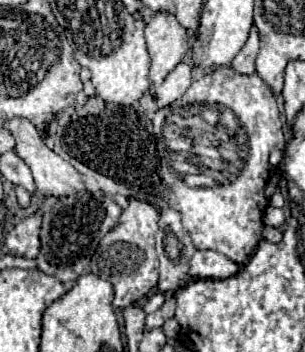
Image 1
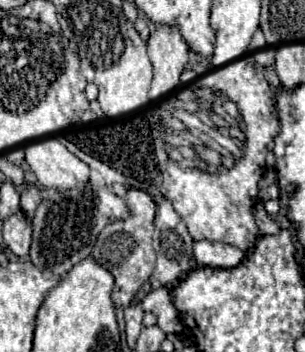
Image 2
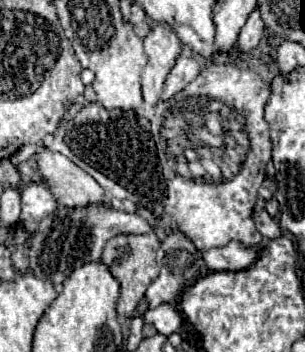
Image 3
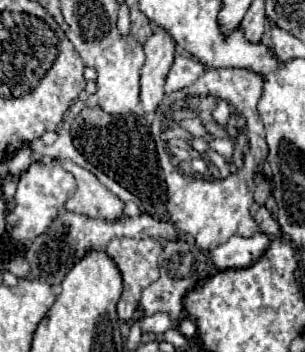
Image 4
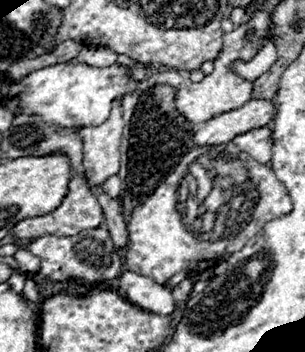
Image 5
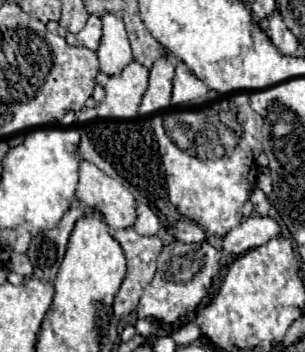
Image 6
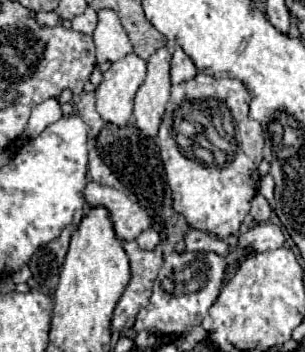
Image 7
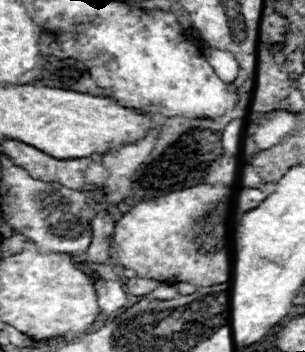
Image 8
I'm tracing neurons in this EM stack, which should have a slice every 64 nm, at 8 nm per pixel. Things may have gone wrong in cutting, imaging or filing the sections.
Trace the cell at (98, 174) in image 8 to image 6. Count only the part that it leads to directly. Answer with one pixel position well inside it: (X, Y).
(147, 224)

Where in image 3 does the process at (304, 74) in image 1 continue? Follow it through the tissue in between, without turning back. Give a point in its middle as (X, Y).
(291, 55)

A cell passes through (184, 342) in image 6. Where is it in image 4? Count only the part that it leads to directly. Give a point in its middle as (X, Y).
(173, 336)

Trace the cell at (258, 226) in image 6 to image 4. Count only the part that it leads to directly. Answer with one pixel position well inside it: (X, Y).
(239, 253)

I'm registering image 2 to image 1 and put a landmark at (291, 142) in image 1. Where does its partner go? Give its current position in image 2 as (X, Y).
(289, 136)

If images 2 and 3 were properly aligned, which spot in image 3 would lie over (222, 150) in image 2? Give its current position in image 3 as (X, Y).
(226, 162)

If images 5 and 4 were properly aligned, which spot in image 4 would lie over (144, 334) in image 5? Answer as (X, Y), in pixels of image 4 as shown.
(279, 271)

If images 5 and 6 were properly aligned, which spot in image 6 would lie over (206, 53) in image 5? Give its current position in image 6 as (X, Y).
(83, 75)

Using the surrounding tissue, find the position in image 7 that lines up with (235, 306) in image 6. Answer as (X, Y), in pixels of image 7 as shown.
(236, 313)

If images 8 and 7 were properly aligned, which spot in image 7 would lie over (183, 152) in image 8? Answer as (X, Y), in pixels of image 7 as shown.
(128, 165)

